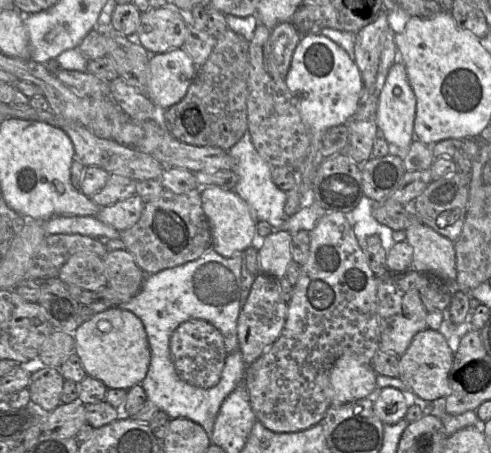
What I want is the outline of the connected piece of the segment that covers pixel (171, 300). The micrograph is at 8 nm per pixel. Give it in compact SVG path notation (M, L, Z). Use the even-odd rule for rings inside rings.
M213 248L199 259L186 264L164 269L152 275L146 275L140 292L129 301L122 302L122 309L131 311L143 323L150 347L150 364L147 375L141 383L148 401L154 403L171 419L186 418L198 423L210 437L220 407L228 395L244 381L246 364L238 349L237 321L241 310L241 269L245 256L225 258ZM188 320L205 320L215 326L224 338L227 357L219 383L208 389L199 388L181 380L175 370L171 352L170 338L178 326Z

